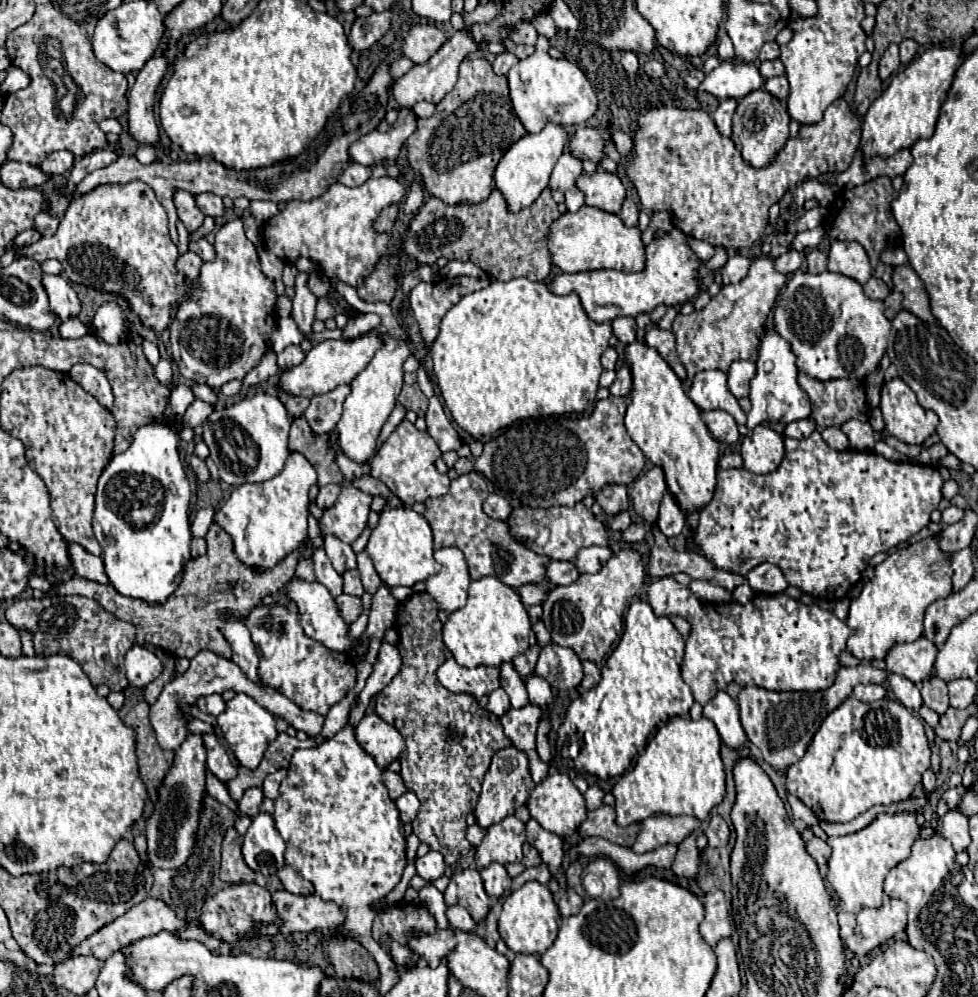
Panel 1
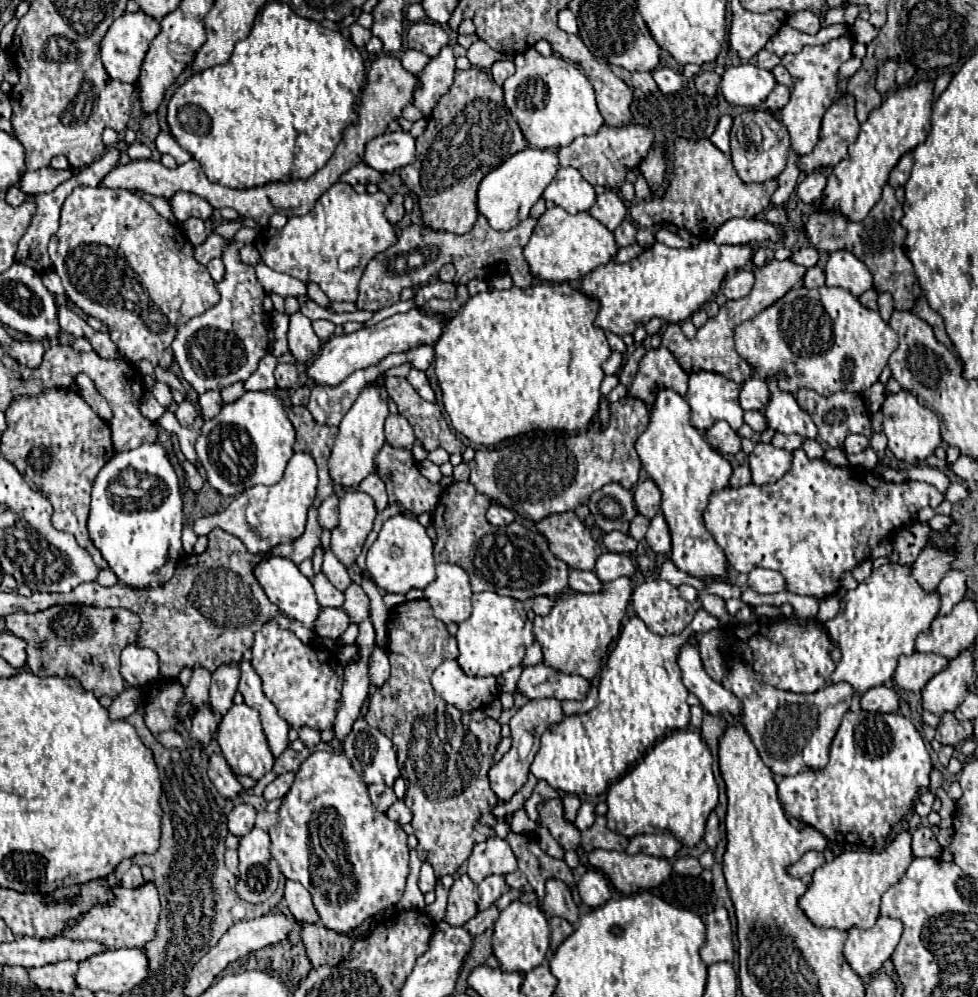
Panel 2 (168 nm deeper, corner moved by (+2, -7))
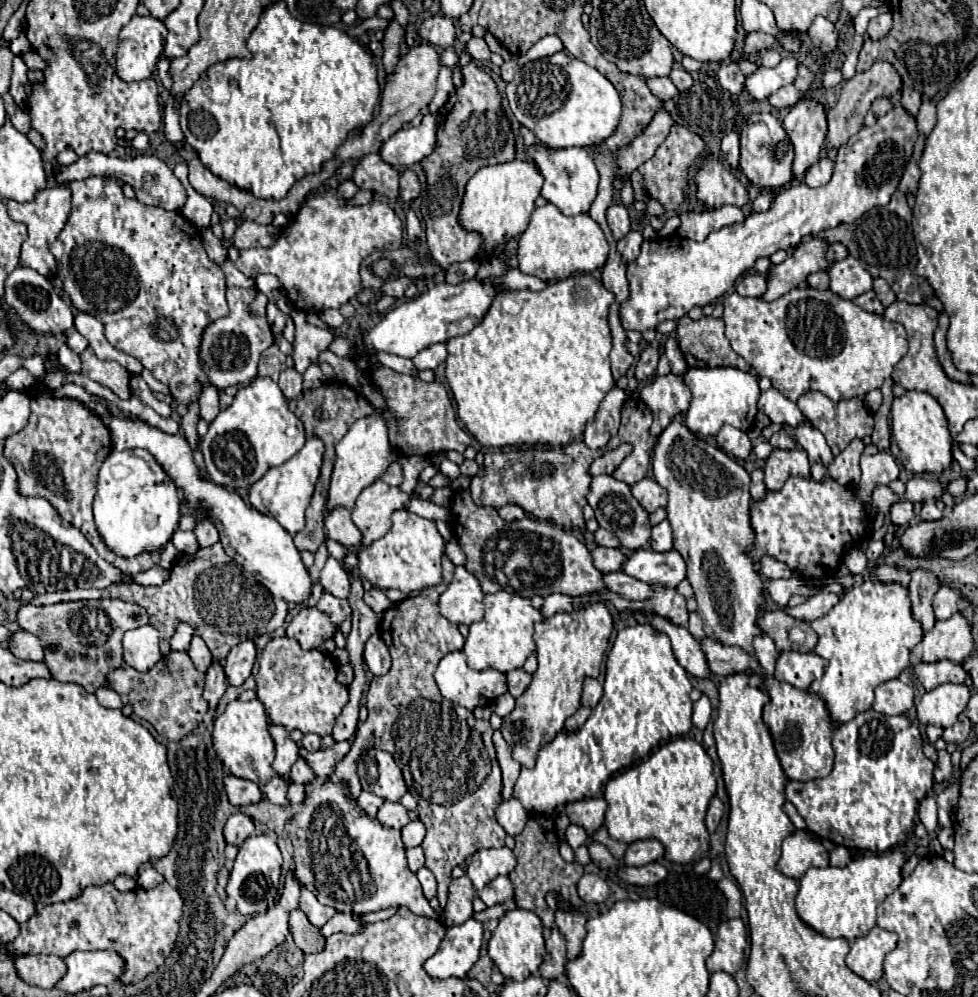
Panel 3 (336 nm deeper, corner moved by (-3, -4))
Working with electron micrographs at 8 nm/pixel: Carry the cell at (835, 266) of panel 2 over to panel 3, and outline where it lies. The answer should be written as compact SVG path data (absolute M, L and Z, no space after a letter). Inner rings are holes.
M852 255L836 261L830 267L828 275L830 275L830 291L844 299L856 299L858 295L872 289L872 275Z

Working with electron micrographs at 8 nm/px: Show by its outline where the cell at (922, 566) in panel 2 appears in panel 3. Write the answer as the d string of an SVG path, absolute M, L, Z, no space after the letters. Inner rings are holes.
M914 569L910 571L912 581L910 581L910 601L912 601L912 615L918 619L924 627L924 631L932 629L936 623L936 617L932 613L932 597L940 589L940 579L926 571L926 569Z

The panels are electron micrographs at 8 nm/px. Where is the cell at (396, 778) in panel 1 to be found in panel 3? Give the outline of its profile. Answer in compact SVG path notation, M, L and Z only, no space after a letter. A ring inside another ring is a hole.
M362 791L360 797L358 797L358 805L360 805L368 815L372 815L372 817L378 813L378 809L380 809L382 803L384 803L382 797L376 797L374 793L368 793L368 791Z

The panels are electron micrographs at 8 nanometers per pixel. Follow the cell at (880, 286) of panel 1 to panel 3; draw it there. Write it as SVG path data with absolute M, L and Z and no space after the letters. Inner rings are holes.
M874 291L862 293L860 297L856 297L856 299L854 299L854 303L856 303L858 307L862 307L864 311L878 313L878 315L882 315L882 313L884 313L884 307L882 307L882 303L878 301L878 297L876 297L876 293L874 293Z

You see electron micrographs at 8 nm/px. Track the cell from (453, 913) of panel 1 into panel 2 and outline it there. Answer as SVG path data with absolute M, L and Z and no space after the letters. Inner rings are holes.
M505 894L505 896L501 896L499 898L499 906L495 904L495 906L491 906L491 908L487 908L487 910L483 910L483 912L477 912L477 916L473 916L467 924L465 924L465 928L473 934L473 936L477 936L477 934L483 934L485 930L489 930L489 928L493 928L493 924L495 924L495 920L497 920L497 912L501 912L507 904L511 902L511 898L509 898L509 894Z

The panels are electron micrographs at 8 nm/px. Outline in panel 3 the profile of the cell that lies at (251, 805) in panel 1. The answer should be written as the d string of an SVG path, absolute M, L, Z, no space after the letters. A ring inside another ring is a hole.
M240 811L230 815L230 819L226 821L226 827L224 827L226 843L242 845L250 835L254 835L254 819Z

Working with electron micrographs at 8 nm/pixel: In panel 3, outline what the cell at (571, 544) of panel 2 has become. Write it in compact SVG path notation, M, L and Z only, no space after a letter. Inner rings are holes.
M596 547L592 551L592 561L596 565L596 569L600 569L602 573L614 573L620 571L622 561L626 559L626 555L620 549L608 549L608 547Z

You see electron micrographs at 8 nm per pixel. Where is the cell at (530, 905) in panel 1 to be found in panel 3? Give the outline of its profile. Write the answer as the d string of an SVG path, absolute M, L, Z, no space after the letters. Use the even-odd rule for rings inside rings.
M528 909L506 911L496 931L492 933L492 939L488 941L488 955L492 957L494 965L506 979L514 981L522 981L528 975L534 975L540 967L540 961L544 961L544 953L546 953L546 943L544 943L542 921L536 913Z

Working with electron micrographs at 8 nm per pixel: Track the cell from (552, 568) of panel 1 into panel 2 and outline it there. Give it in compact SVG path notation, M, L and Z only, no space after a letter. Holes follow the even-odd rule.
M571 570L569 588L575 592L583 592L583 594L597 594L603 590L603 582L595 576L595 572Z

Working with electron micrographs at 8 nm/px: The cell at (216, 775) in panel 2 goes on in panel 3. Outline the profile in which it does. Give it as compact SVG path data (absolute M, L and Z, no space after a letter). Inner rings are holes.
M226 775L224 777L224 787L228 793L228 799L234 807L246 807L250 803L256 803L262 799L262 791L256 783L248 781L248 779L240 779L234 775Z

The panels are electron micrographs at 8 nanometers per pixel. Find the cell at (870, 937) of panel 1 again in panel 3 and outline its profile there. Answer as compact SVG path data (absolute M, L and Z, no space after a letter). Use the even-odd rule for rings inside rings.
M874 927L868 935L856 939L846 957L846 965L866 981L878 981L884 975L884 957L896 947L898 937L892 931Z

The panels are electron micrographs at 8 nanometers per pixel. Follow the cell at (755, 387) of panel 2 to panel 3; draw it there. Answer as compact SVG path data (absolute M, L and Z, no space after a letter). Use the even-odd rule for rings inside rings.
M774 387L760 393L758 411L766 413L772 419L772 423L778 423L778 425L796 427L798 423L804 421L804 415L800 413L798 405L788 397L784 397L780 391L776 391Z

